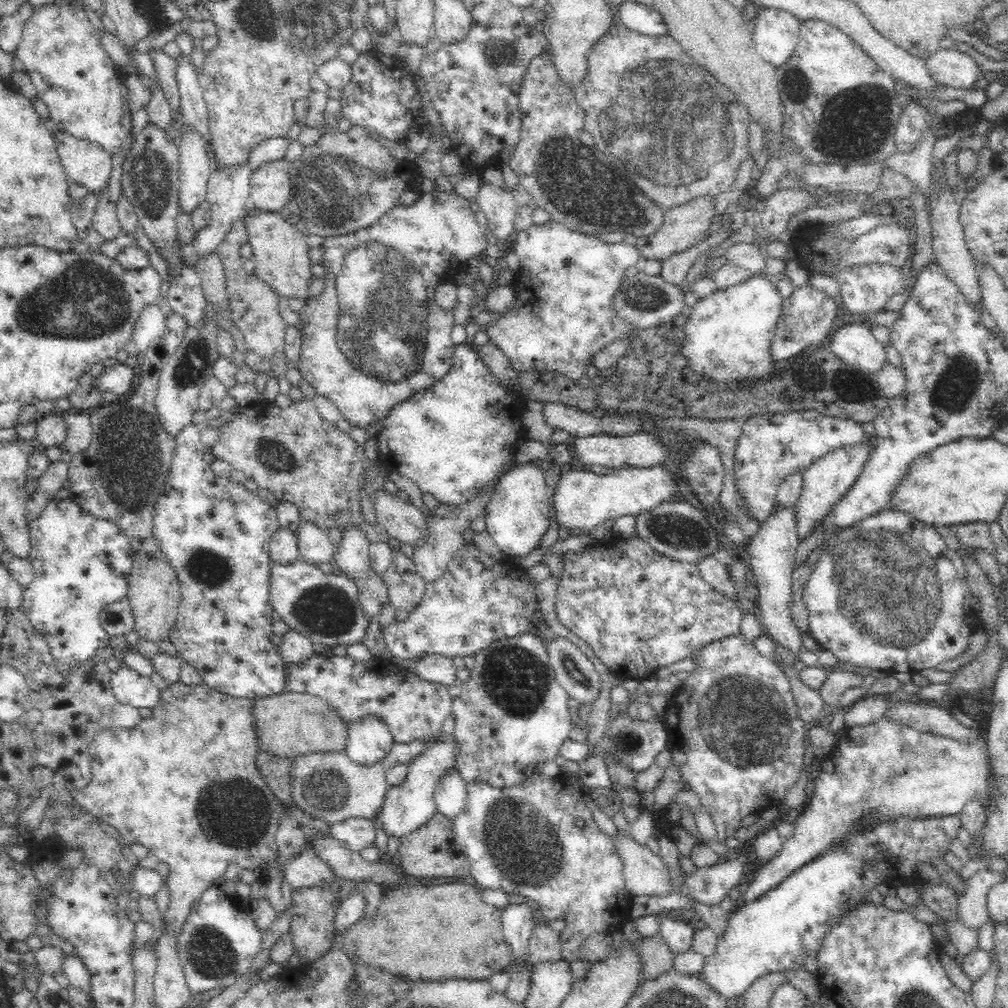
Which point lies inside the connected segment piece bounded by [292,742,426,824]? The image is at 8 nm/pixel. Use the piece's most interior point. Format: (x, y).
(330, 785)

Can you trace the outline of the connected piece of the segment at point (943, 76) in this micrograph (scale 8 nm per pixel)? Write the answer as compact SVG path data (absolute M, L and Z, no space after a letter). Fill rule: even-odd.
M954 46L939 49L927 57L927 68L932 77L946 87L969 88L984 76L984 71L972 56L959 52Z

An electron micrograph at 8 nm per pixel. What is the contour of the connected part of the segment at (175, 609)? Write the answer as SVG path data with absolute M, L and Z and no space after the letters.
M150 536L141 540L138 552L133 557L133 567L129 574L127 598L133 618L133 630L139 640L168 642L176 619L179 618L181 592L177 576L160 551L156 539Z

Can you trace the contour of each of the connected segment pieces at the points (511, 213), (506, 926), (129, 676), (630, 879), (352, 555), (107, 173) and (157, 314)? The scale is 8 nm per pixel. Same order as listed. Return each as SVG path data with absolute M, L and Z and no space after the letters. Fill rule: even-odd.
M483 179L475 199L480 210L485 213L490 234L507 248L509 236L515 231L514 220L519 207L513 193Z
M532 903L511 904L502 910L502 929L507 942L512 945L514 961L528 958L529 940L536 924Z
M124 663L117 672L111 673L111 685L118 703L136 707L137 709L142 707L152 708L160 698L160 689L150 677L140 675Z
M626 830L616 831L610 836L613 851L622 863L626 890L634 896L641 894L672 894L668 873L660 857L648 847L634 840Z
M349 527L343 533L342 543L333 558L338 570L354 581L359 602L371 621L373 617L379 617L383 607L389 604L389 594L383 577L370 563L369 544L362 530Z
M60 131L54 134L67 178L98 194L111 178L111 154L97 143L82 141Z
M157 302L146 306L136 321L131 339L126 343L126 352L135 356L145 352L165 333L166 318Z

